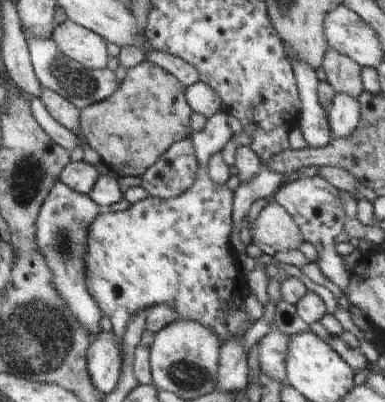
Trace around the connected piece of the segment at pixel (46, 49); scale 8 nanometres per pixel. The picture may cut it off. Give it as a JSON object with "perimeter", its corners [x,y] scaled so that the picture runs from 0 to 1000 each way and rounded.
{"perimeter":[[[135,82],[125,95],[70,90],[65,97],[78,132],[83,169],[104,211],[112,219],[127,219],[148,236],[164,239],[208,274],[231,259],[278,246],[304,221],[301,192],[291,174],[283,169],[234,174],[205,154],[166,139],[143,107]]]}

